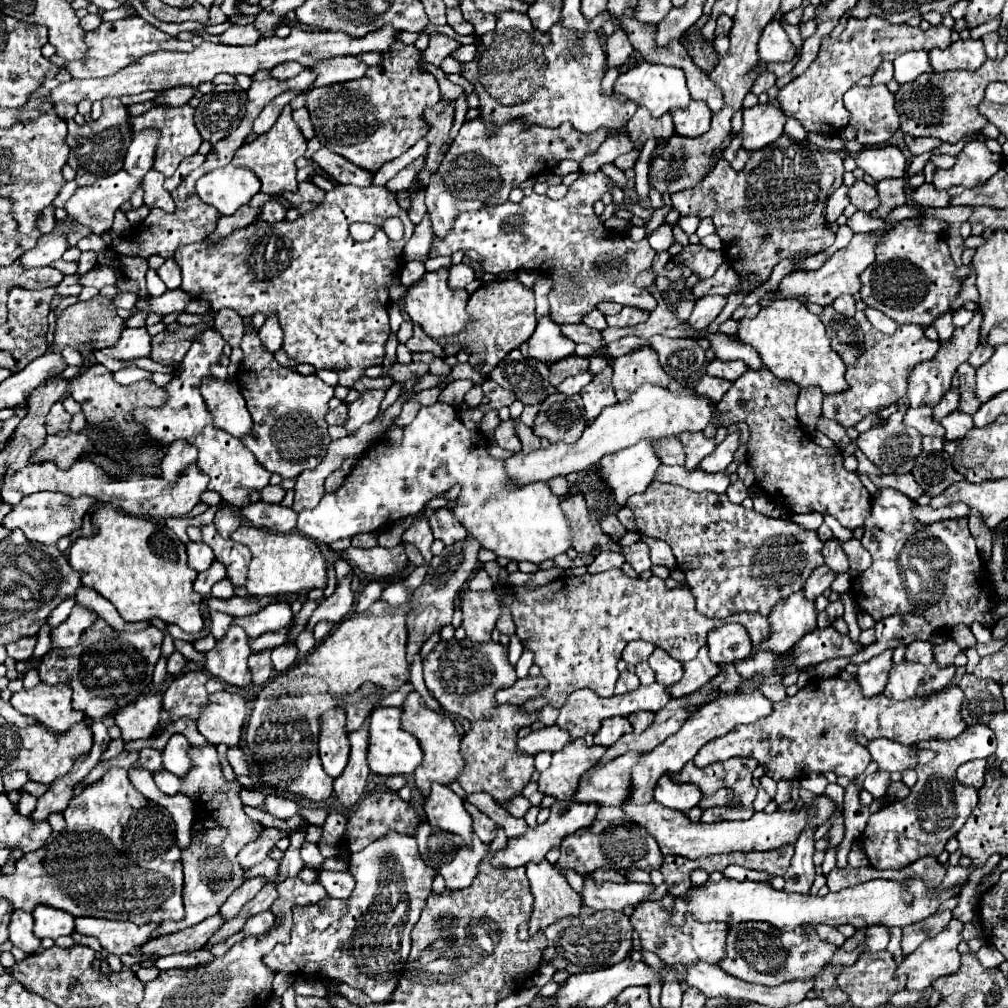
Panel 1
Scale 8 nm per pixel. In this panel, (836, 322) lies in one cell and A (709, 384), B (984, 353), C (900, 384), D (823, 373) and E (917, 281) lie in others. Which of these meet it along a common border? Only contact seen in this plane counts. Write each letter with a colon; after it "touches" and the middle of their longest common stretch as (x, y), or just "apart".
A: apart
B: apart
C: touches (863, 340)
D: touches (830, 342)
E: apart

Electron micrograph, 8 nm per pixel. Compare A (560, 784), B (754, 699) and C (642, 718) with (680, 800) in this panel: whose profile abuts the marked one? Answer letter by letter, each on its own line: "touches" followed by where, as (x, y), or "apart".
A: apart
B: touches (655, 784)
C: apart

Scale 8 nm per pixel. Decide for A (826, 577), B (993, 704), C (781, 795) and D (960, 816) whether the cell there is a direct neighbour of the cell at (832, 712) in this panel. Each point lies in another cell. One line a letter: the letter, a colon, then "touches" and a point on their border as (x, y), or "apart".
A: apart
B: touches (960, 705)
C: touches (787, 779)
D: touches (943, 739)

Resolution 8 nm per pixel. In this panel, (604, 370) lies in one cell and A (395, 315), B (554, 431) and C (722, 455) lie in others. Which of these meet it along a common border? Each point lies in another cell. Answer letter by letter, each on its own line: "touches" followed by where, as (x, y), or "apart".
A: apart
B: touches (583, 409)
C: apart

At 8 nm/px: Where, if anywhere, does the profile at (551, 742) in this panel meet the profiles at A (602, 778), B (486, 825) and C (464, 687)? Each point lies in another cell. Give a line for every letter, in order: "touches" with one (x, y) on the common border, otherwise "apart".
A: apart
B: apart
C: touches (522, 750)

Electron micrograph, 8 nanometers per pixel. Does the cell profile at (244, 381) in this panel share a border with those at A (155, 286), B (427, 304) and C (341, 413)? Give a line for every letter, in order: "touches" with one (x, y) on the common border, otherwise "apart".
A: apart
B: apart
C: touches (325, 417)

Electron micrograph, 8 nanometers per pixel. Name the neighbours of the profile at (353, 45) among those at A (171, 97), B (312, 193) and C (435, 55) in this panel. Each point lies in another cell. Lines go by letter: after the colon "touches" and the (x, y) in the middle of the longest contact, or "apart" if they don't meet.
A: touches (179, 86)
B: apart
C: apart

